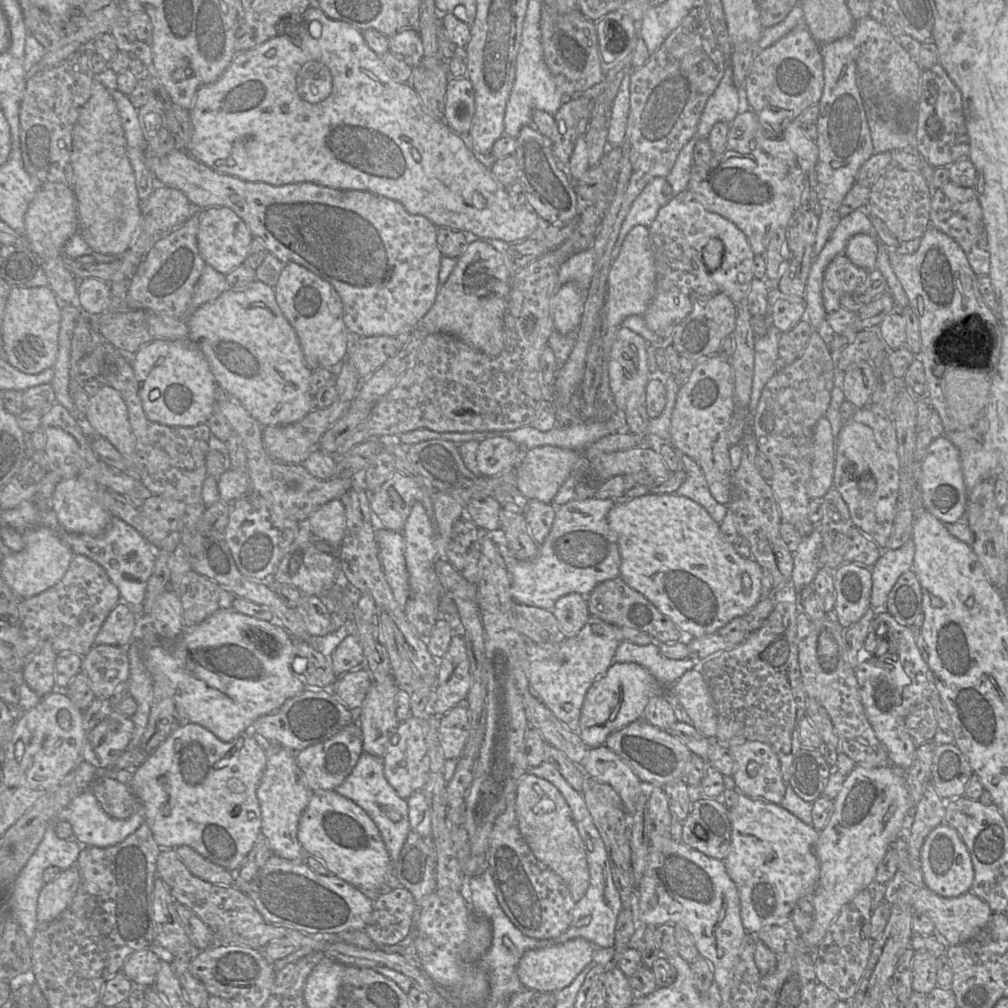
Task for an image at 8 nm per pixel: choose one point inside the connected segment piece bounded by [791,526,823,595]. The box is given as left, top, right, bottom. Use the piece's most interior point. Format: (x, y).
(806, 566)

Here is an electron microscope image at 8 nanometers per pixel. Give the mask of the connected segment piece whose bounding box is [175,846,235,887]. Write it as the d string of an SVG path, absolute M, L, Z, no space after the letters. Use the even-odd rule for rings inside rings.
M179 846L175 851L192 875L212 884L235 887L234 873L212 863L191 847Z

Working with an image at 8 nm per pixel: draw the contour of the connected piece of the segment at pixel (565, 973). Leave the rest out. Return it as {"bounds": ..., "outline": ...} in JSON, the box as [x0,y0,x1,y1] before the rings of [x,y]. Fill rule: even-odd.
{"bounds":[518,938,596,992],"outline":[[[574,938],[561,944],[529,950],[518,963],[518,976],[529,990],[556,992],[569,986],[592,961],[596,947],[583,938]]]}

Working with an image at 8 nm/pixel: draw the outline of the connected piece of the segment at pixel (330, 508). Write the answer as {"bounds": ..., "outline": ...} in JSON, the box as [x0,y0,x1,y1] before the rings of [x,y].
{"bounds":[307,499,346,546],"outline":[[[333,499],[314,511],[307,522],[315,539],[340,546],[346,528],[345,506],[340,499]]]}

